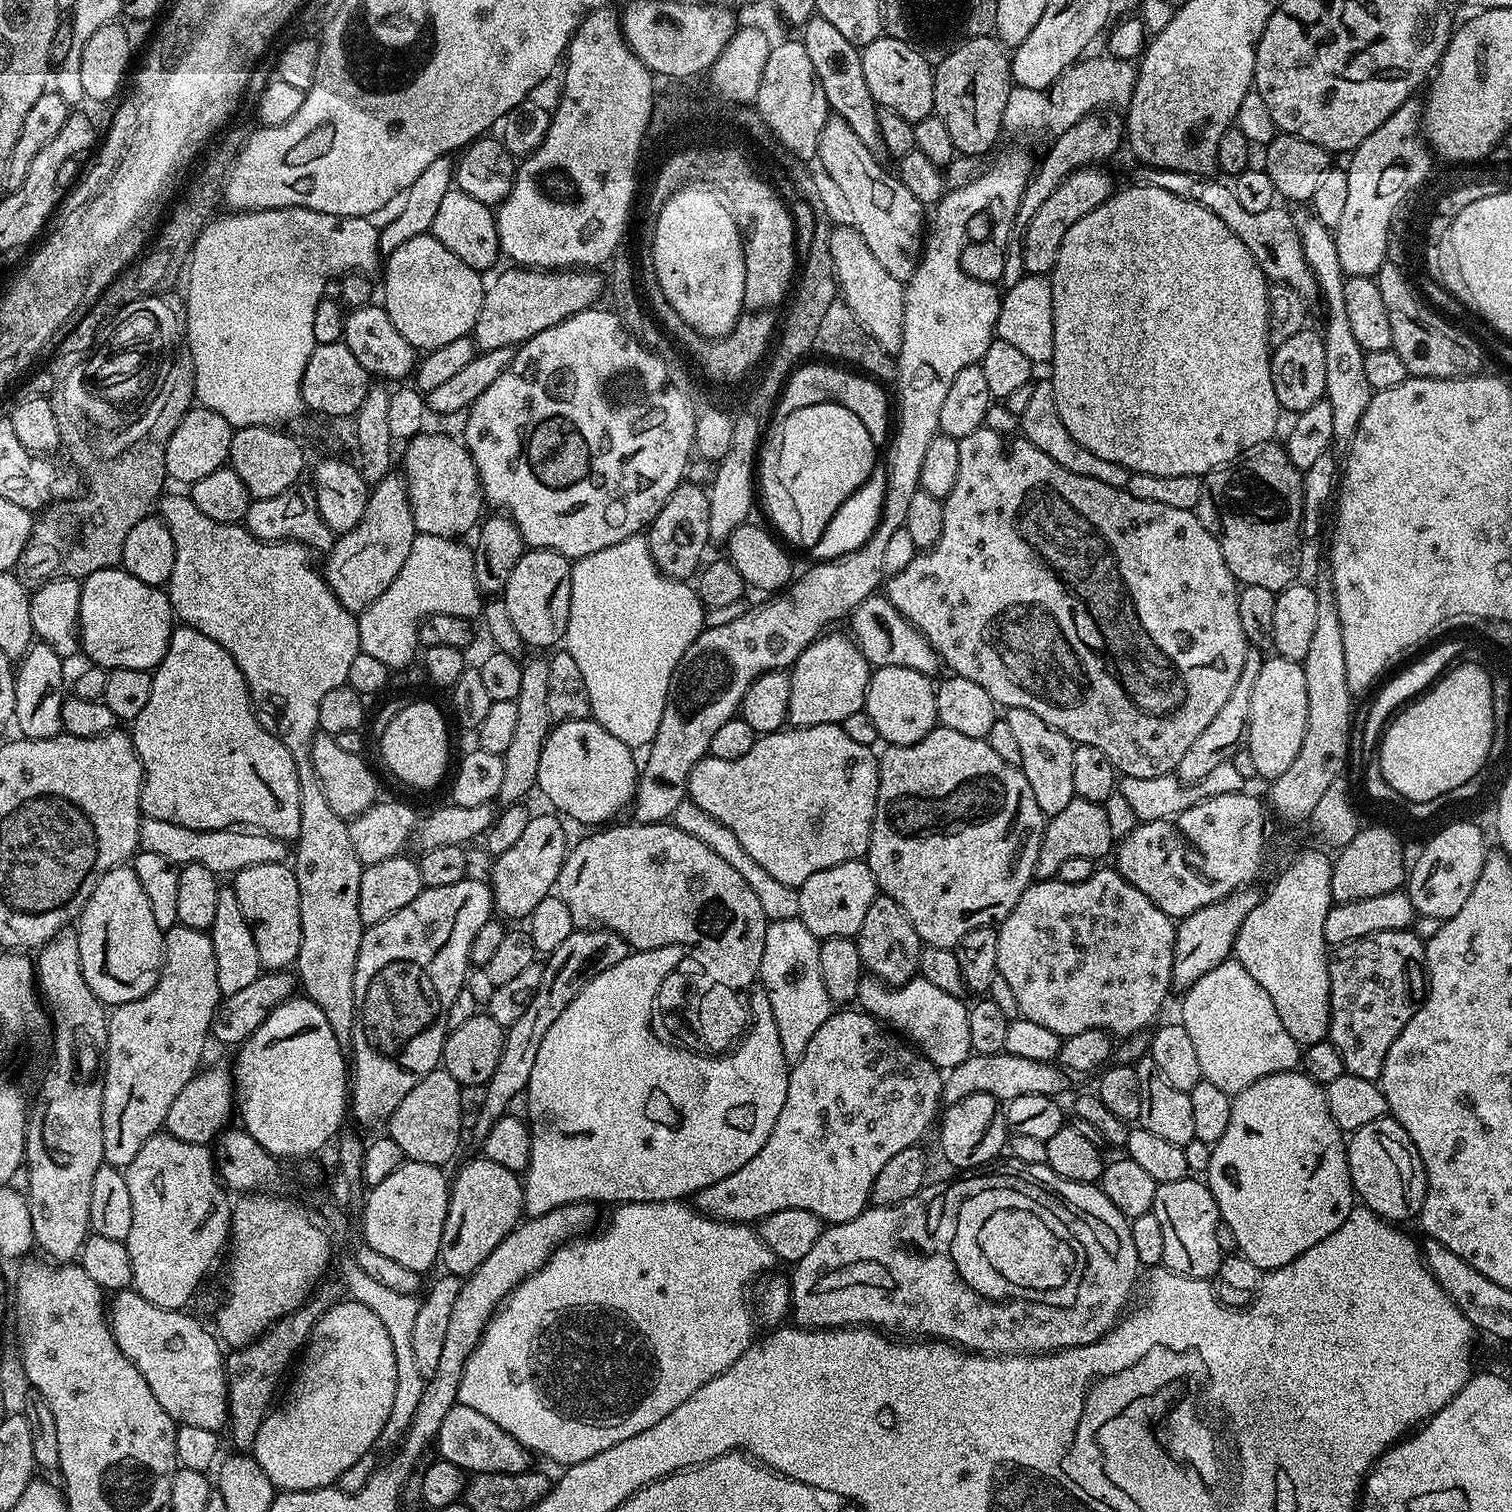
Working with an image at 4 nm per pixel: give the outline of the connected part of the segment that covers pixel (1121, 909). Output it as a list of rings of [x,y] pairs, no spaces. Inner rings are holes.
[[[1097,867],[1096,873],[1086,882],[1062,882],[1058,879],[1036,880],[1028,885],[1028,889],[1018,898],[1014,910],[1006,919],[1000,921],[998,931],[998,966],[996,971],[999,976],[1006,978],[1006,983],[1010,985],[1010,991],[1014,993],[1015,1000],[1018,1001],[1020,1016],[1030,1022],[1038,1022],[1038,1026],[1046,1026],[1046,1030],[1054,1030],[1054,1034],[1059,1036],[1073,1036],[1082,1034],[1082,1030],[1094,1030],[1102,1028],[1107,1030],[1113,1037],[1127,1038],[1145,1031],[1147,1024],[1157,1023],[1156,1015],[1160,1012],[1160,1007],[1164,1004],[1164,999],[1168,996],[1168,991],[1173,991],[1172,971],[1174,970],[1174,938],[1176,937],[1176,924],[1173,917],[1166,915],[1142,890],[1130,886],[1126,878],[1117,872],[1115,867]]]

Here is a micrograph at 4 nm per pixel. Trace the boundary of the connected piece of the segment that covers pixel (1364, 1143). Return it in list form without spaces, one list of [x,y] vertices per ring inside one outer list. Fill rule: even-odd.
[[[1391,1115],[1366,1122],[1346,1140],[1348,1146],[1348,1169],[1352,1179],[1352,1190],[1362,1199],[1363,1207],[1389,1222],[1404,1222],[1419,1217],[1428,1189],[1424,1163],[1410,1142],[1410,1134]]]

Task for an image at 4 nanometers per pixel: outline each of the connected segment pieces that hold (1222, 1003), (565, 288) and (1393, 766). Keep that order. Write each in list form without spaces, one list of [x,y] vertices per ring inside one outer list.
[[[1235,958],[1224,960],[1210,974],[1202,974],[1198,982],[1194,982],[1183,993],[1184,1001],[1180,1004],[1179,1023],[1183,1024],[1186,1034],[1190,1034],[1194,1042],[1194,1051],[1198,1053],[1198,1066],[1201,1077],[1218,1086],[1219,1090],[1235,1094],[1246,1090],[1258,1078],[1266,1074],[1291,1072],[1301,1063],[1302,1048],[1282,1026],[1282,1018],[1278,1018],[1278,1010],[1274,1010],[1274,1002],[1270,1002],[1270,994],[1250,978],[1246,966],[1242,966]]]
[[[519,266],[509,267],[509,272],[504,272],[496,281],[487,285],[482,302],[482,310],[476,319],[474,339],[479,351],[489,352],[498,350],[498,346],[519,346],[524,344],[534,334],[578,314],[582,310],[593,307],[600,296],[600,291],[605,291],[606,284],[600,281],[599,271],[596,270],[533,270]]]
[[[1460,668],[1460,672],[1452,672],[1424,704],[1416,704],[1412,712],[1404,712],[1400,720],[1396,720],[1396,728],[1388,732],[1388,744],[1384,744],[1384,776],[1400,788],[1400,792],[1408,792],[1408,796],[1437,796],[1444,788],[1452,790],[1454,786],[1470,782],[1481,775],[1480,767],[1490,760],[1492,731],[1495,729],[1495,718],[1492,713],[1492,680],[1484,680],[1484,672],[1476,672],[1476,668]]]

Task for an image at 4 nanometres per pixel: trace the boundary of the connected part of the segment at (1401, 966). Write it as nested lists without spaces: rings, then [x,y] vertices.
[[[1403,928],[1402,930],[1382,930],[1378,934],[1366,934],[1366,938],[1354,938],[1345,944],[1337,944],[1331,949],[1328,957],[1328,973],[1330,974],[1330,1022],[1328,1023],[1327,1039],[1331,1040],[1333,1046],[1342,1056],[1344,1071],[1349,1076],[1366,1078],[1367,1080],[1379,1081],[1382,1074],[1382,1066],[1386,1062],[1386,1054],[1390,1046],[1394,1046],[1394,1038],[1402,1034],[1402,1026],[1414,1018],[1414,1014],[1423,1004],[1426,995],[1426,965],[1424,963],[1425,941],[1415,936],[1412,930]]]

